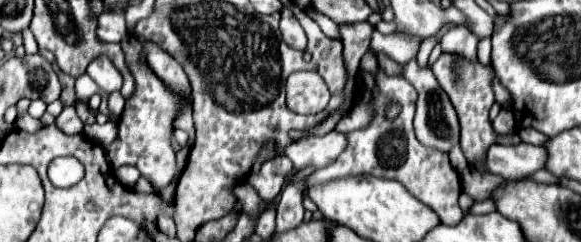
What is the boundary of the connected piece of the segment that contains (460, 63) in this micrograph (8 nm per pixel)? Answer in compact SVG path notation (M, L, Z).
M441 54L441 58L431 66L435 78L439 80L439 86L449 94L457 114L459 114L459 122L461 122L461 148L463 154L467 158L467 162L471 166L475 166L477 172L487 174L487 150L491 144L499 143L505 145L515 145L521 142L517 132L507 136L497 136L491 128L489 122L489 108L495 102L493 98L493 90L491 90L491 78L493 72L491 68L485 68L483 64L471 64L461 56L453 56L453 54Z

